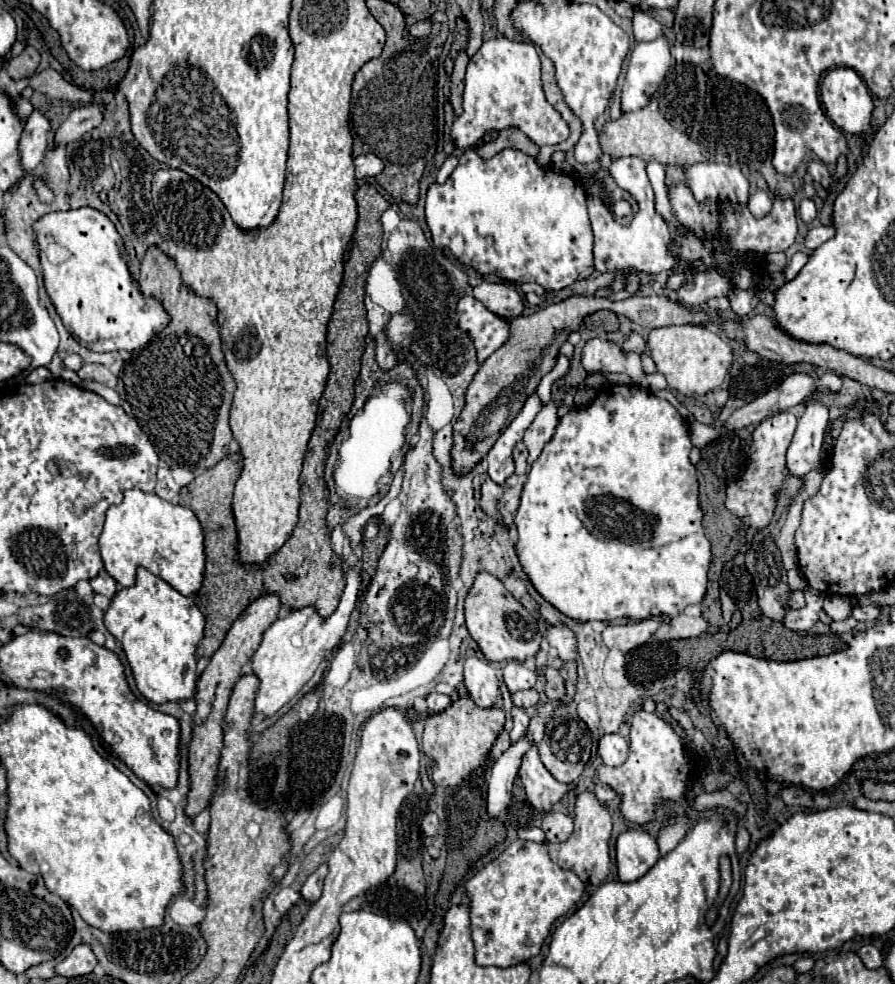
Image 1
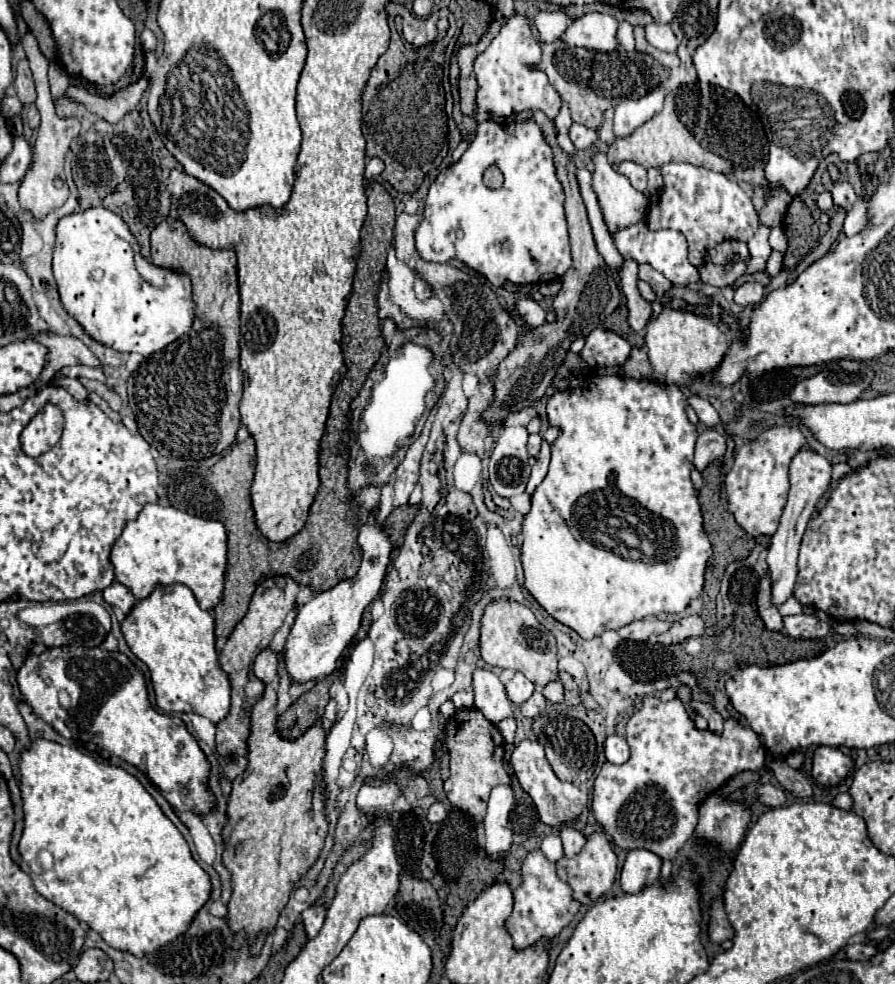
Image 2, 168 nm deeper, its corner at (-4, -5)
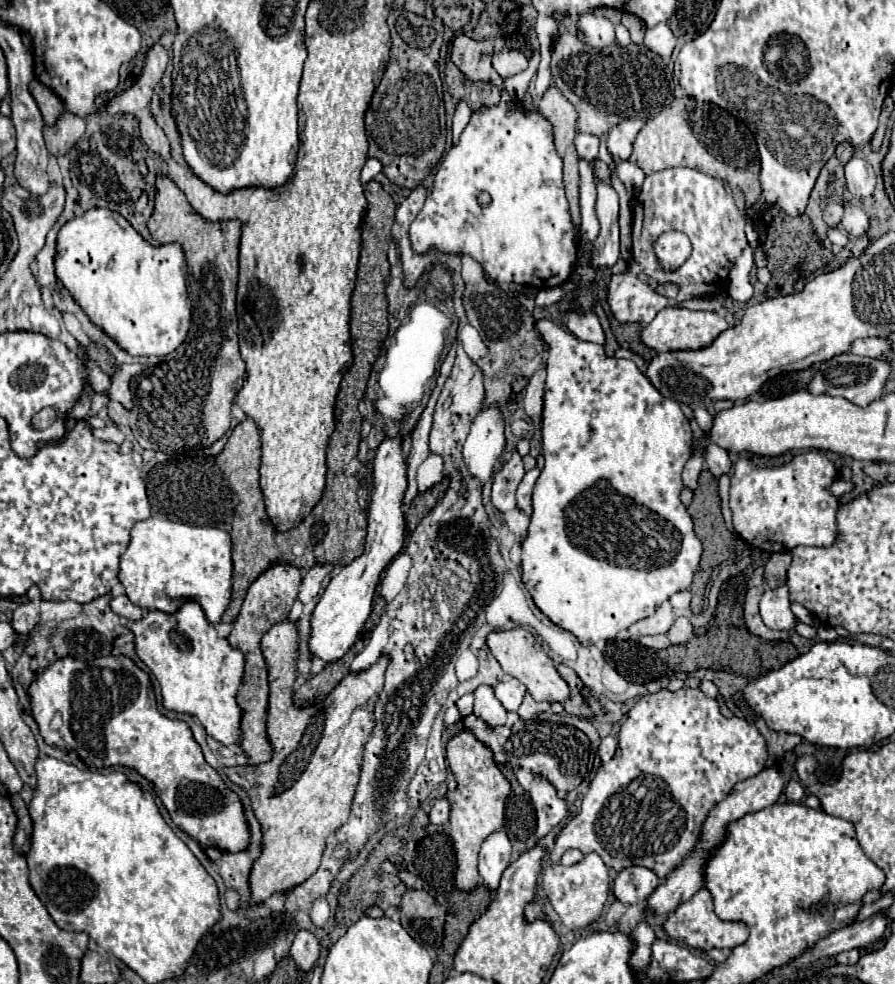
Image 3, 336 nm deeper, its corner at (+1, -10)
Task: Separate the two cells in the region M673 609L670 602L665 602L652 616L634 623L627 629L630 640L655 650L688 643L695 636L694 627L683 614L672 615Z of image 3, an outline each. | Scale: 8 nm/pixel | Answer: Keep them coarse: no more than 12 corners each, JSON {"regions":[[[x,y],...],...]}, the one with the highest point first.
{"regions":[[[670,602],[628,628],[630,640],[667,633],[675,621]],[[676,615],[667,633],[638,640],[649,649],[688,643],[694,627],[689,618]]]}

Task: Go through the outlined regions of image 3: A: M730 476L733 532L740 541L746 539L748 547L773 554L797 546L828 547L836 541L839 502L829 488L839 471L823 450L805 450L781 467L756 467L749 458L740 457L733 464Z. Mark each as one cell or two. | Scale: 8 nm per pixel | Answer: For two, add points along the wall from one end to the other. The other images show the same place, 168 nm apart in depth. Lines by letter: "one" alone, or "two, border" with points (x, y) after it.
A: one

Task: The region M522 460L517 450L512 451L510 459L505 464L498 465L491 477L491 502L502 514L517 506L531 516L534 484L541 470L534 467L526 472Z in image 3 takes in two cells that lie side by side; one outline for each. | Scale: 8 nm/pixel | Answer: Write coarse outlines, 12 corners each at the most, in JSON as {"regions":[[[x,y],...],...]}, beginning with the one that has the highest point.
{"regions":[[[517,450],[491,477],[491,502],[502,514],[517,506],[526,473]],[[541,470],[527,471],[516,490],[517,507],[531,516],[534,484]]]}

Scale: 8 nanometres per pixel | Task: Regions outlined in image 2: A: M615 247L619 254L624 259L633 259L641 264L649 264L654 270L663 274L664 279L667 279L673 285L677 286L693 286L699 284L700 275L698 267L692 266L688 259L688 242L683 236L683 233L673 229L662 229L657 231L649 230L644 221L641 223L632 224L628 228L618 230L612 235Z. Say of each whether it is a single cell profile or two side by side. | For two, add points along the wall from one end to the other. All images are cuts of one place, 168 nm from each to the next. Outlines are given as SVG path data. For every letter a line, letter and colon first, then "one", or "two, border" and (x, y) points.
A: one

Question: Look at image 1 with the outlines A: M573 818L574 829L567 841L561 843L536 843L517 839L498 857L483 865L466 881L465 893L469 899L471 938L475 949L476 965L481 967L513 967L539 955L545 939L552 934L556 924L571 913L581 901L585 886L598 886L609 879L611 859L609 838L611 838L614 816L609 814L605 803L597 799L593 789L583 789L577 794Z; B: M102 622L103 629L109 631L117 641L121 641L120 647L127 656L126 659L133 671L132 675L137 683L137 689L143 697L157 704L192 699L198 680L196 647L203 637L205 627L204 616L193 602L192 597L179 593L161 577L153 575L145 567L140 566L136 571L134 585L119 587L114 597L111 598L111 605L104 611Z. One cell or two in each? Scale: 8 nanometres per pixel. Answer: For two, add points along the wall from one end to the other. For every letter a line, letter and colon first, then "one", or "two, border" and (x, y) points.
A: two, border (548, 844), (548, 855), (562, 868), (572, 870), (586, 883)
B: one

